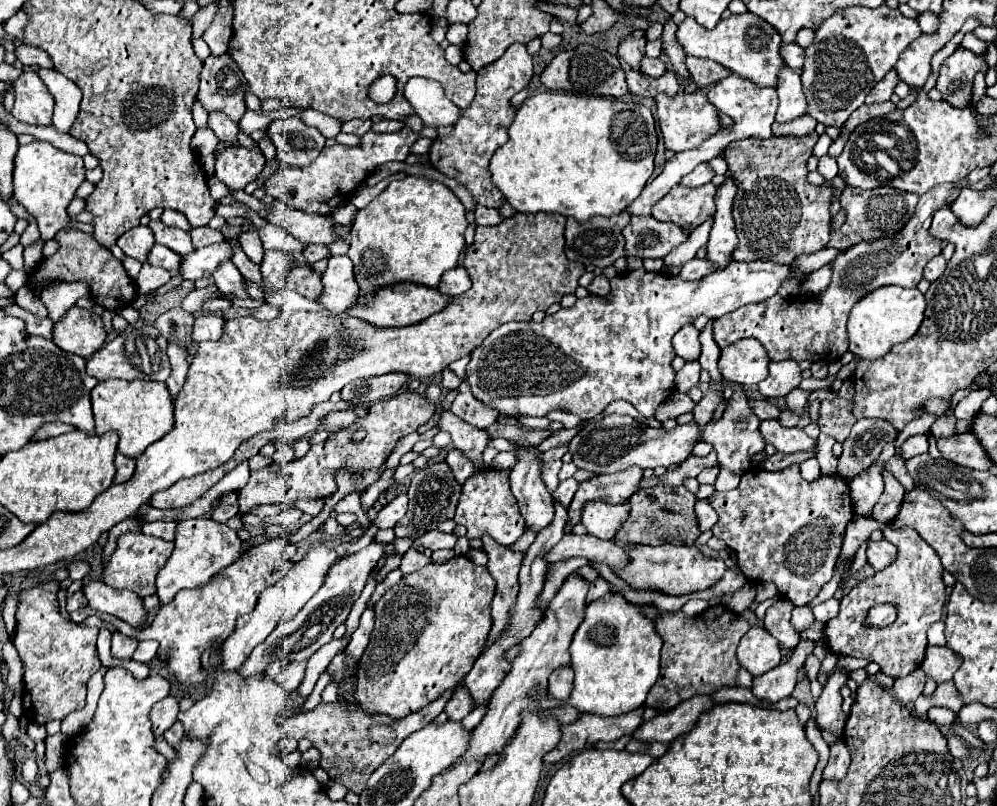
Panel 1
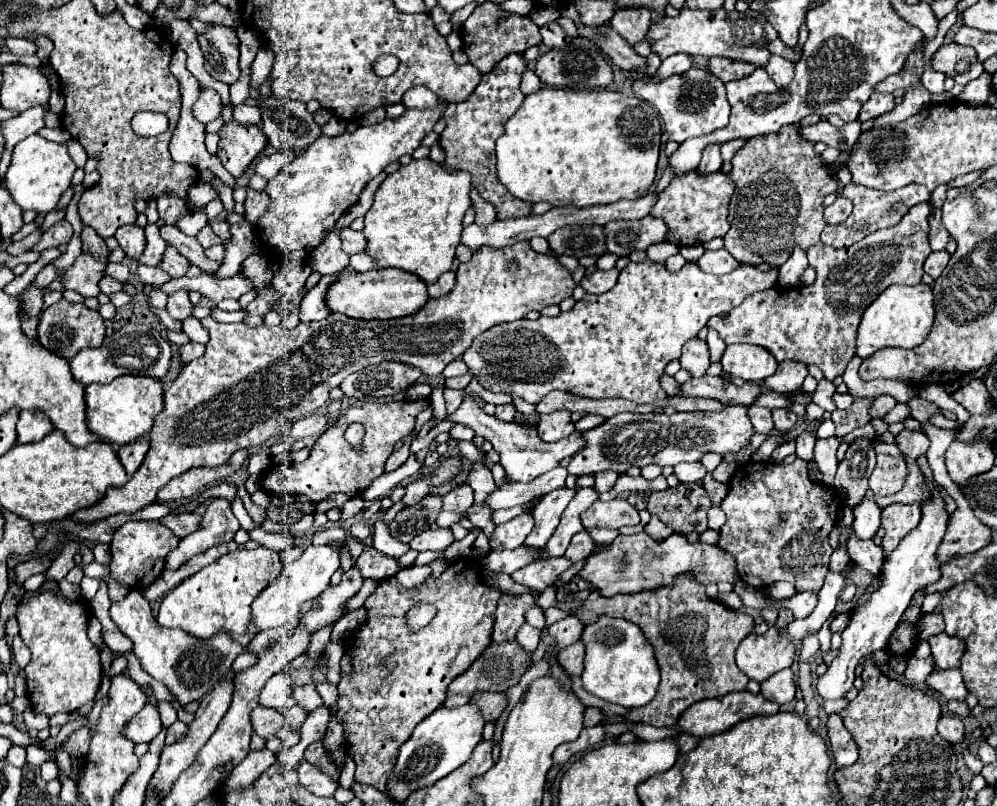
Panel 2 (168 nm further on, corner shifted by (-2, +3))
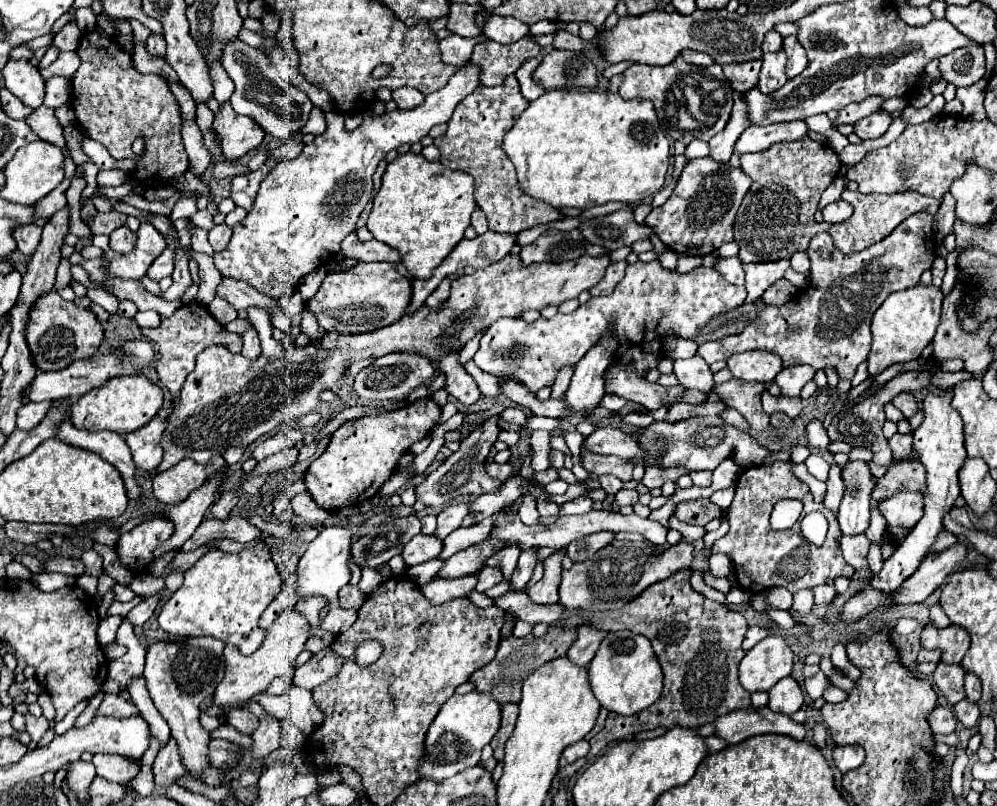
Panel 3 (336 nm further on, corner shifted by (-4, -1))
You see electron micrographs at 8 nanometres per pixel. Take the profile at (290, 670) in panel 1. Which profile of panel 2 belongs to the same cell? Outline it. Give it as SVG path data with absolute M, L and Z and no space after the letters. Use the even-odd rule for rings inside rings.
M284 671L276 673L266 681L266 685L260 693L260 705L284 713L296 705L292 691L294 691L294 687L292 687L292 681L286 677L286 673Z

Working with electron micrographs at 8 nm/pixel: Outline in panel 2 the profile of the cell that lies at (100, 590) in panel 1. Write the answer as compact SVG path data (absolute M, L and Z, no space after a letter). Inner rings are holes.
M132 589L122 601L114 603L110 607L110 615L118 629L134 641L134 655L138 657L142 669L156 681L164 683L180 707L202 699L202 695L212 691L212 687L216 687L216 683L232 669L234 659L242 653L248 653L246 647L238 645L230 635L224 633L210 639L196 639L186 631L160 627L152 615L150 603L136 589Z

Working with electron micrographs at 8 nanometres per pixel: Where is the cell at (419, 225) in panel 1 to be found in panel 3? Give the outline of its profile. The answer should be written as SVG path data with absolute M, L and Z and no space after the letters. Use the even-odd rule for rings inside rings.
M398 155L388 167L382 177L382 187L378 189L374 197L374 207L368 217L366 227L372 231L374 239L386 243L388 247L394 247L400 253L400 259L408 273L414 279L430 279L434 269L446 259L446 255L458 245L458 241L464 237L466 227L470 225L470 215L476 209L474 201L474 179L466 171L450 171L448 167L442 167L438 161L428 161L424 155Z

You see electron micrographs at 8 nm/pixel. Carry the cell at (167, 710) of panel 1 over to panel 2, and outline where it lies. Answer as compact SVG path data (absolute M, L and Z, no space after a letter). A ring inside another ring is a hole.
M146 703L140 713L134 715L124 727L124 737L132 743L150 743L162 729L160 715L156 715L156 705Z

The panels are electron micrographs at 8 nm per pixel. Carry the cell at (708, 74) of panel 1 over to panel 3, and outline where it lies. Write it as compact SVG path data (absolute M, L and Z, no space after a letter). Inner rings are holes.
M746 61L746 63L736 63L736 65L734 63L722 65L722 71L734 91L748 91L758 83L760 67L762 67L760 61Z

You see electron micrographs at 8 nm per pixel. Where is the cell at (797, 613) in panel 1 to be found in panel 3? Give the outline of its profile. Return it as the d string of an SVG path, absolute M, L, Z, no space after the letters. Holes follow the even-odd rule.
M818 585L814 587L814 605L828 605L836 597L834 585Z

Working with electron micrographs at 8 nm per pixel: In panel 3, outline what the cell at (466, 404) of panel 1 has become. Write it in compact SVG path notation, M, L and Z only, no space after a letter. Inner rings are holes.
M506 407L502 413L500 413L500 419L510 423L510 425L518 425L518 427L524 427L526 425L526 415L522 409L518 407Z

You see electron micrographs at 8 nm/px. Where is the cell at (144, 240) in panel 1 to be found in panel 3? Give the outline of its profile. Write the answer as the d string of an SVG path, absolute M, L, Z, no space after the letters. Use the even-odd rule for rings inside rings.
M126 225L118 227L114 233L110 233L110 249L120 255L126 255L134 249L134 239L136 239L134 231L130 231Z

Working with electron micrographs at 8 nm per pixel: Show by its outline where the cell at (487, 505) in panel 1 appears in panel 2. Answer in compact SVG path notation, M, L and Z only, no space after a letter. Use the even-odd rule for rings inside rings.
M524 513L508 523L496 525L492 537L490 537L490 547L492 549L518 549L528 533L534 527L534 517L530 513Z

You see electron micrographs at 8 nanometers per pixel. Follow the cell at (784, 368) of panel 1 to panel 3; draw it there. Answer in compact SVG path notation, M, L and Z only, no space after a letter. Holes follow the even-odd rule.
M794 365L790 369L782 369L776 375L776 385L782 389L784 397L800 397L802 387L814 377L814 369L810 365Z

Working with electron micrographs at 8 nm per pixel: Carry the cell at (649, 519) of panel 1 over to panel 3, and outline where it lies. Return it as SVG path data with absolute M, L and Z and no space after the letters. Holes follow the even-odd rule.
M698 499L698 501L684 501L678 503L674 509L674 517L688 525L706 525L708 521L722 515L722 509L714 505L710 499Z

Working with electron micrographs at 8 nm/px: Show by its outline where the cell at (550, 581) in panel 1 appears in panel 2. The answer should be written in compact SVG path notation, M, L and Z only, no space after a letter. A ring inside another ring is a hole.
M582 529L580 533L576 533L576 535L572 537L570 547L566 549L564 556L575 563L590 557L590 555L592 555L592 551L594 551L594 547L596 547L594 539L590 537L590 533L588 533L588 531L584 531L584 529Z

